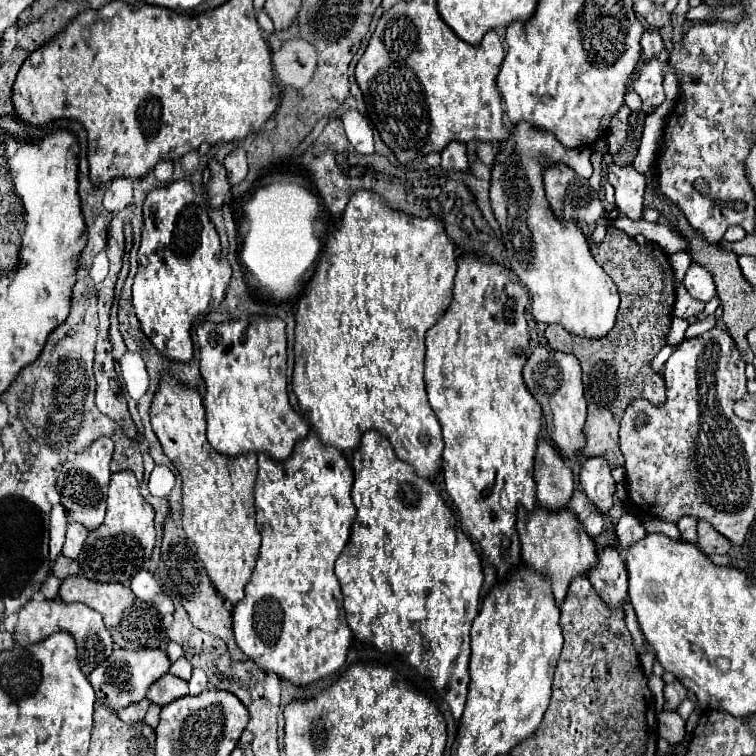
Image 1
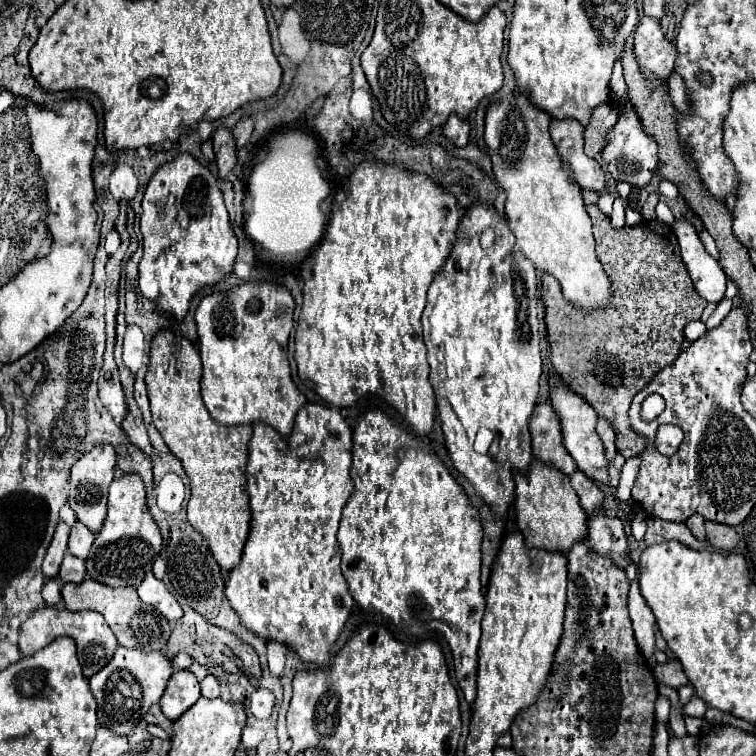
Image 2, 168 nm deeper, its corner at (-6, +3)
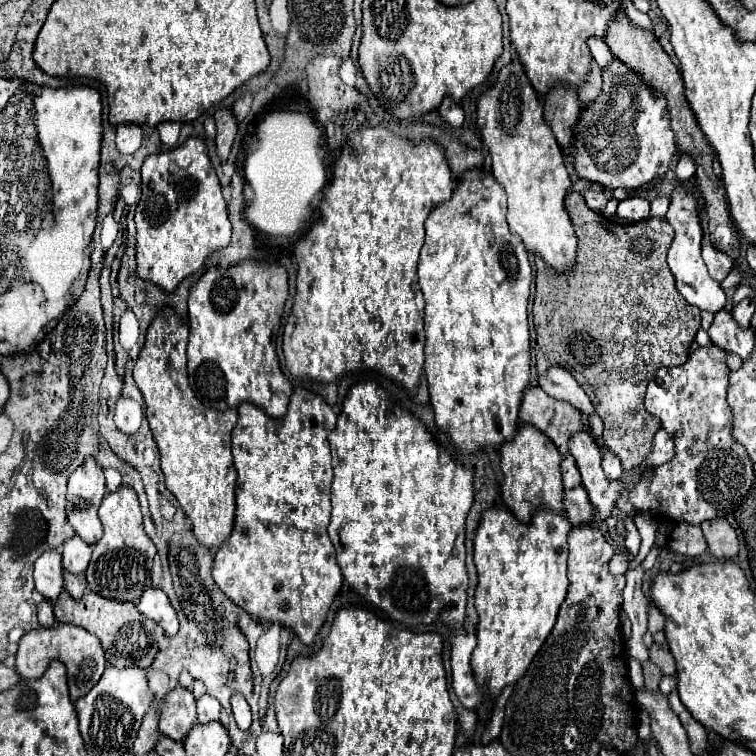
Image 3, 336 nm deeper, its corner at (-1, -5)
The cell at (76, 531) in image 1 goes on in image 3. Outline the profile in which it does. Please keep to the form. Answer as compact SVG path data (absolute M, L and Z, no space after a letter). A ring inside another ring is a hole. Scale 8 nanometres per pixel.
M77 535L63 545L63 569L69 573L83 573L91 559L91 545L87 545Z

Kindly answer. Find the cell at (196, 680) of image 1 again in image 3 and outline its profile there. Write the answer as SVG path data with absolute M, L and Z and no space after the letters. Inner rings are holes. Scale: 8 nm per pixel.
M203 695L197 701L197 713L199 713L199 721L201 723L211 723L211 721L219 721L221 715L221 705L215 697L211 695Z

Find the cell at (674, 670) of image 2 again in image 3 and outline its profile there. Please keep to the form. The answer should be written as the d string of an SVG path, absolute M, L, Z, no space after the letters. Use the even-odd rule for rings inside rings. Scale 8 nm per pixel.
M653 643L649 647L649 657L661 669L663 675L675 675L675 659L673 659L673 655L671 655L671 651L669 651L667 645Z

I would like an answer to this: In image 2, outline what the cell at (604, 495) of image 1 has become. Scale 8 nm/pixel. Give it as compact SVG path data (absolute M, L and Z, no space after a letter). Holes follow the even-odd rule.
M598 417L596 433L600 435L600 439L602 439L602 443L604 443L604 451L606 451L606 459L608 459L608 463L612 463L614 457L616 457L616 445L614 445L614 439L616 439L616 437L614 437L612 427L606 423L606 419Z

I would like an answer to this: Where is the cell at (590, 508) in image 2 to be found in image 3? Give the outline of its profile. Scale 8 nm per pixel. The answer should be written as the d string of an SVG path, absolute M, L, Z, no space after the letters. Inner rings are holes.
M565 455L561 461L561 475L563 475L563 485L565 487L577 487L581 485L579 469L575 465L575 459L571 455Z

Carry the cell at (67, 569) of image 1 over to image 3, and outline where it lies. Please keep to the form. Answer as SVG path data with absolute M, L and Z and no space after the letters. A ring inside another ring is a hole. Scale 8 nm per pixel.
M65 573L65 591L73 597L73 599L81 599L85 593L85 575L73 575L73 573Z

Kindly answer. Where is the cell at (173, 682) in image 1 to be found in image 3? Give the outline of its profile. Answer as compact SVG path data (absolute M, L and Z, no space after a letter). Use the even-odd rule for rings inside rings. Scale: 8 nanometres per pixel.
M189 689L169 691L165 697L165 707L161 709L159 731L169 739L183 743L195 723L197 723L197 707L193 693Z

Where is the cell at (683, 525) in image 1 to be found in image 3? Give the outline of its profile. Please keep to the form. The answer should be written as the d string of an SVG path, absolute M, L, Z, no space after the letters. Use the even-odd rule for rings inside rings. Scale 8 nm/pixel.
M677 523L670 533L666 548L677 555L697 557L707 551L707 541L701 533L701 525Z

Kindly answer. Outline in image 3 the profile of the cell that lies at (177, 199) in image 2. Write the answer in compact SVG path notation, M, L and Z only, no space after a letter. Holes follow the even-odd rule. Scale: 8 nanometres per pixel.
M189 137L181 147L177 149L171 149L171 151L163 151L163 153L157 153L157 155L149 155L141 167L141 199L137 203L137 211L135 211L135 223L137 223L137 271L139 271L139 277L141 279L147 279L147 281L153 281L155 285L159 285L161 289L165 291L173 291L183 277L199 271L203 265L205 265L205 259L217 251L217 249L223 249L229 239L231 239L231 221L229 221L229 215L227 215L227 203L223 199L223 193L221 193L221 183L215 175L215 169L209 161L209 155L207 155L207 145L205 145L205 139L201 137Z

